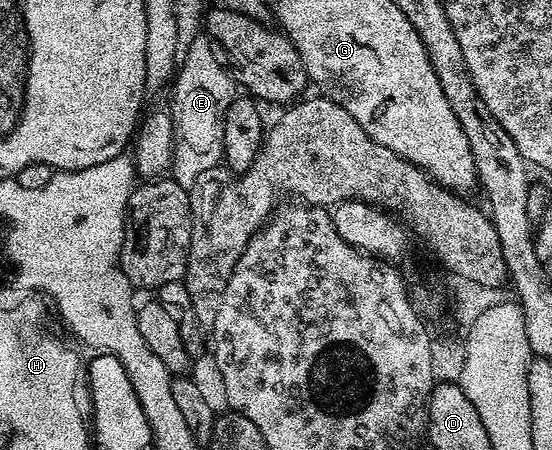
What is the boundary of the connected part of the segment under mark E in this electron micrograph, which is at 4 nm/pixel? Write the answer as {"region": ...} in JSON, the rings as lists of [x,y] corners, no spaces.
{"region":[[[197,38],[190,46],[187,56],[179,61],[178,71],[174,76],[176,89],[172,92],[170,107],[176,149],[172,155],[170,176],[187,189],[192,188],[199,176],[206,174],[206,170],[217,167],[224,158],[224,119],[226,106],[230,106],[234,95],[234,80],[214,48],[212,53],[211,47],[213,45],[207,39]]]}

